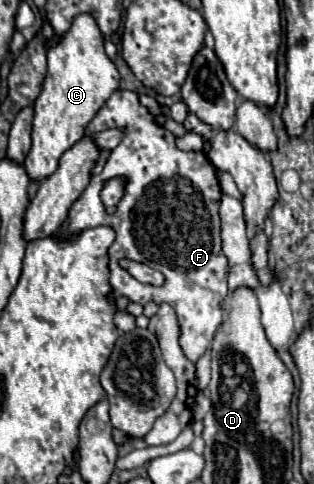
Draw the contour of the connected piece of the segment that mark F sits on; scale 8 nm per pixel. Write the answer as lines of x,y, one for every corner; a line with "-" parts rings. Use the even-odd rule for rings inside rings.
118,90
110,96
110,100
102,106
102,110
96,114
96,118
88,124
88,132
102,132
122,128
124,138
122,142
110,152
102,174
92,176
86,190
80,194
80,198
72,204
68,214
68,224
62,228
60,236
64,240
70,240
70,236
76,236
84,228
92,228
98,224
108,224
116,230
116,240
110,248
110,302
116,302
118,298
128,298
130,302
146,304
146,302
168,302
178,316
180,322
180,346
184,354
196,362
204,350
212,344
212,338
224,318
222,302
228,296
226,286
226,258
220,248
220,218
218,218
218,202
220,202
220,184
216,178
216,168
210,164
208,156
204,152
182,152
174,144
174,134
160,126
154,118
154,114
140,104
136,92
-
110,178
124,178
124,196
116,204
116,212
108,214
104,208
104,202
100,198
102,184
-
120,260
134,260
140,264
146,264
150,268
160,270
166,276
166,282
162,286
148,286
138,282
120,266

